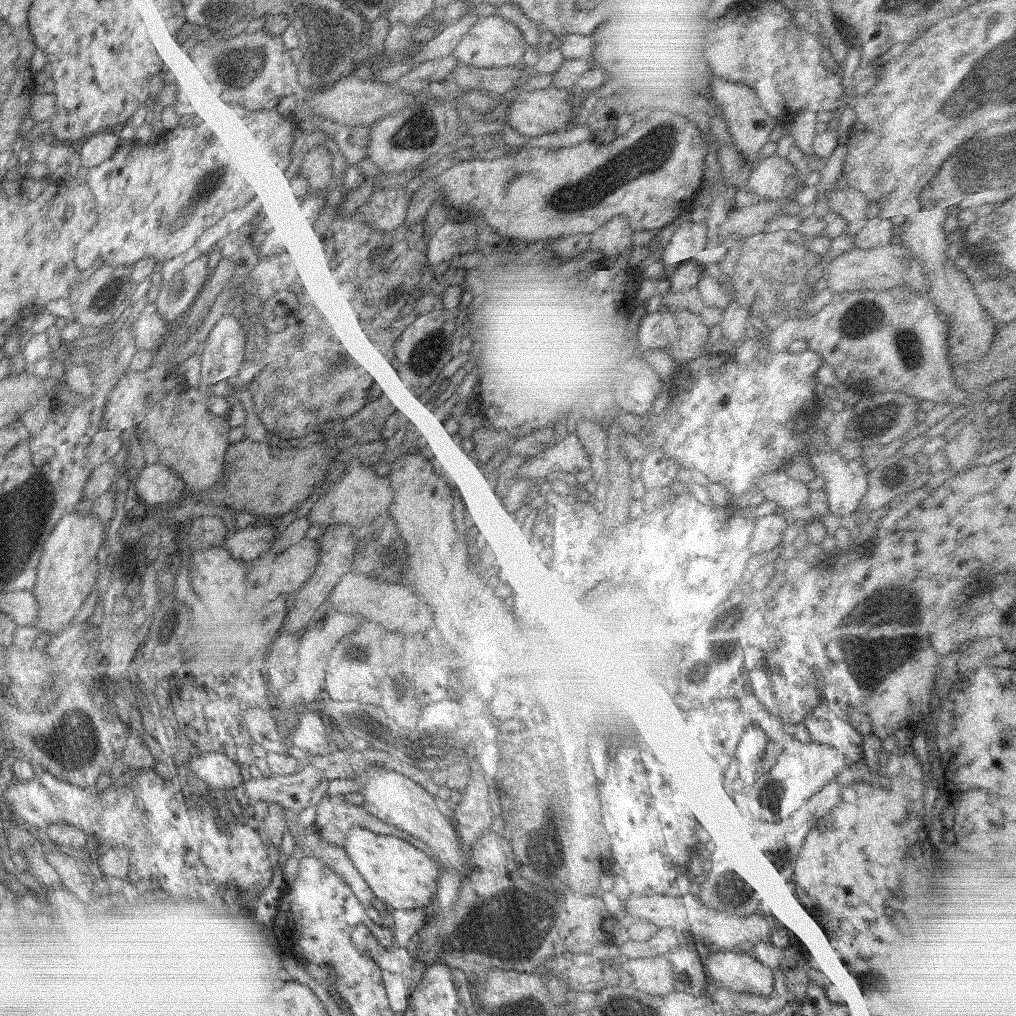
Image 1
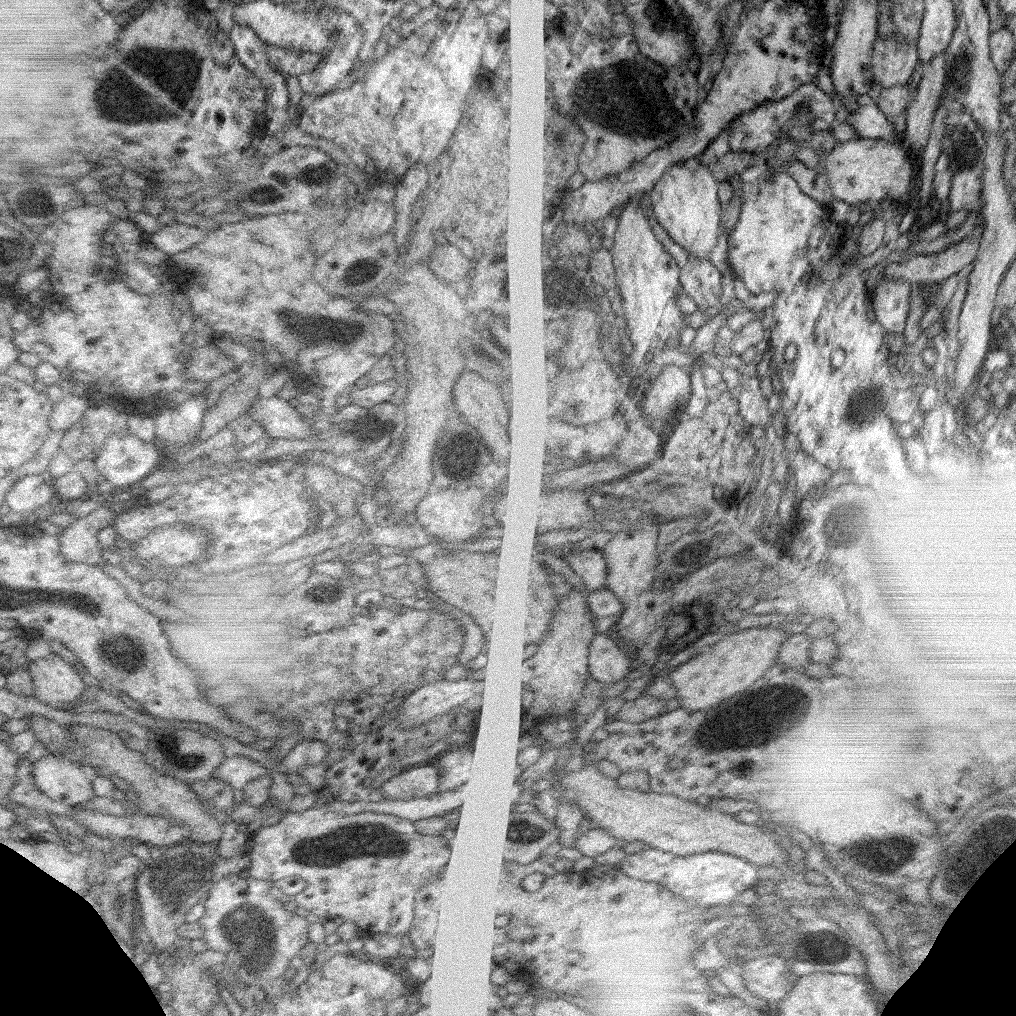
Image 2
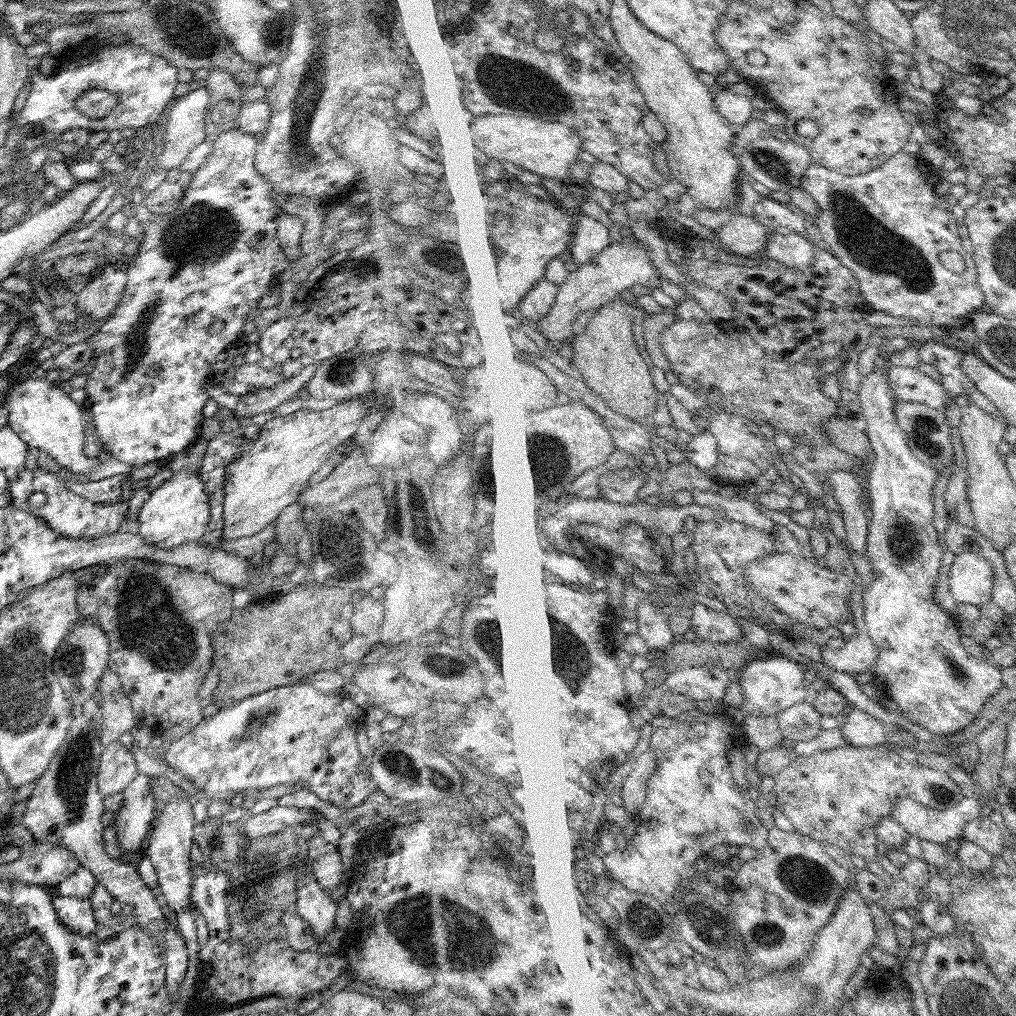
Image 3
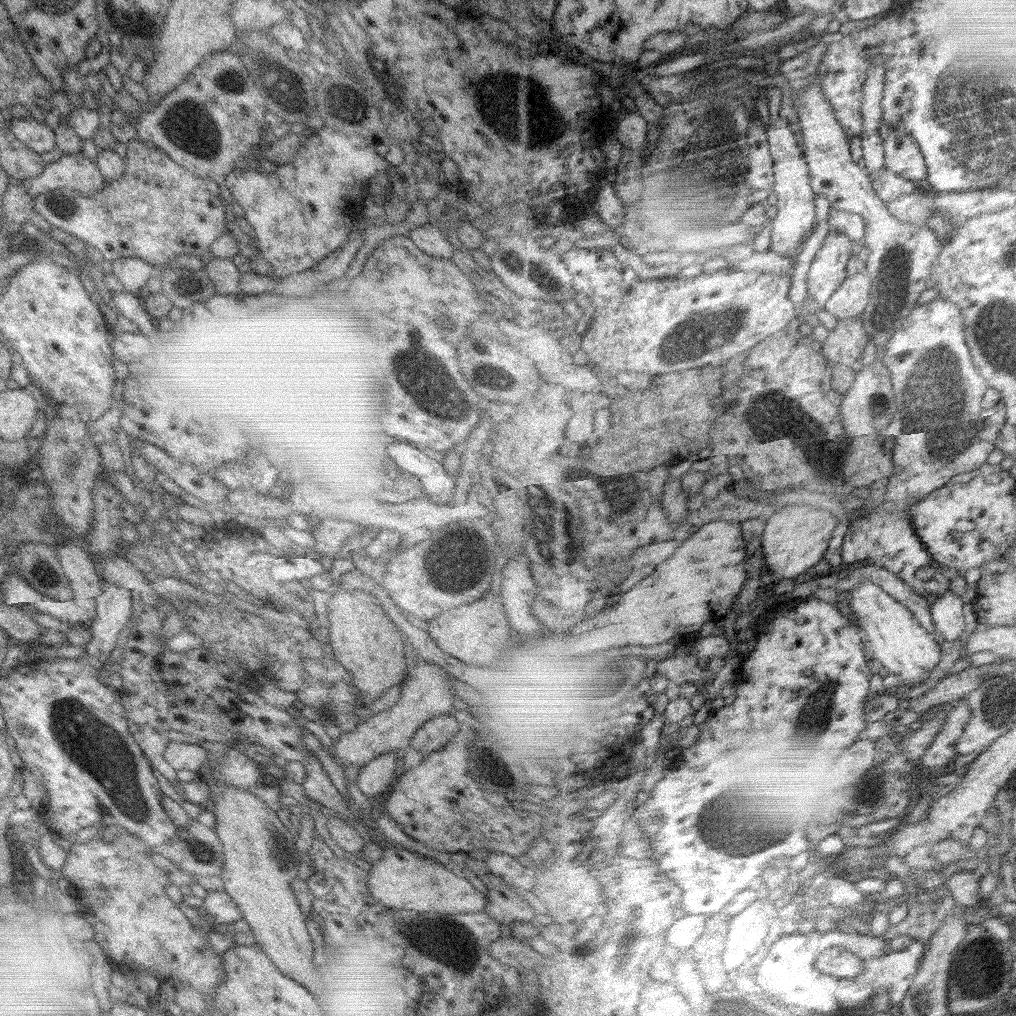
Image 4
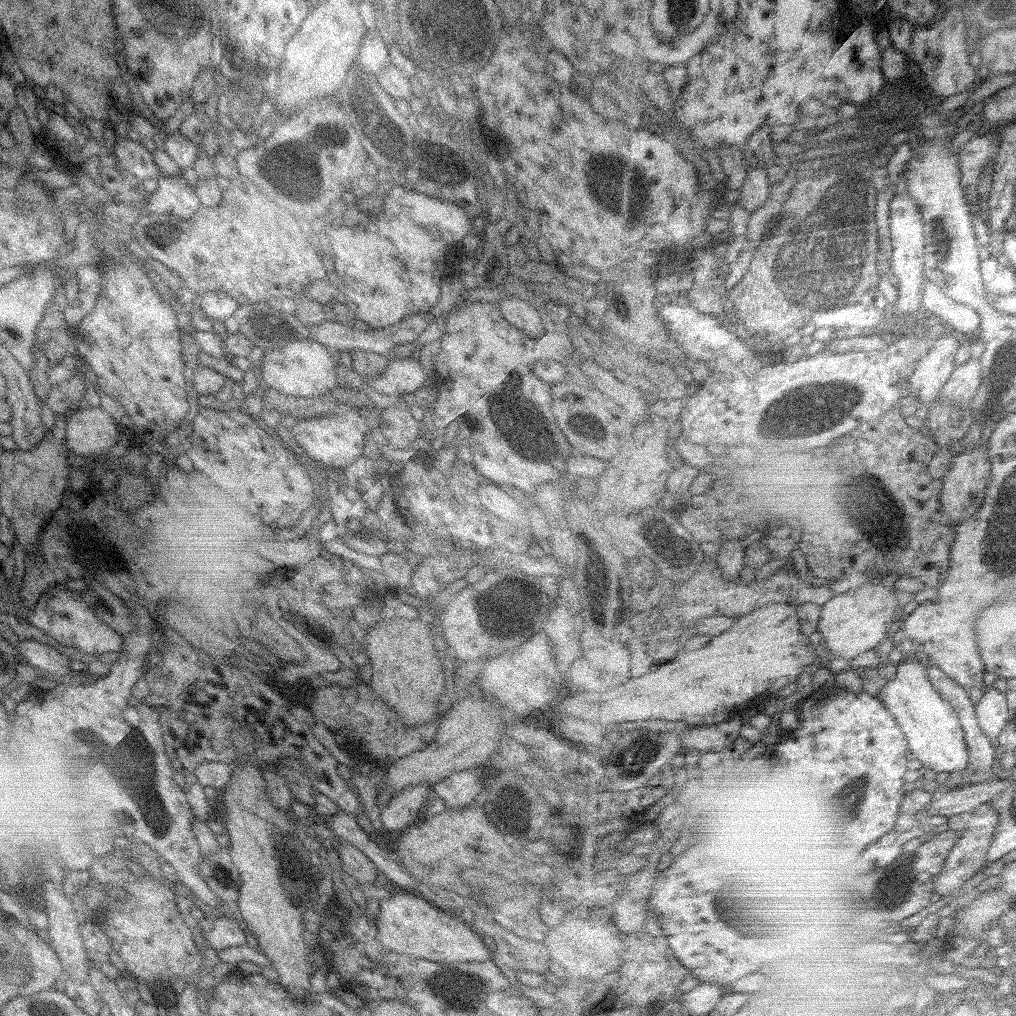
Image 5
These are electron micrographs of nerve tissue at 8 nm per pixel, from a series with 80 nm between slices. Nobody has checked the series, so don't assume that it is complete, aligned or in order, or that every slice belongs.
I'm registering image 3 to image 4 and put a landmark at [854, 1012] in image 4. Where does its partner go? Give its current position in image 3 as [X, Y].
[77, 54]

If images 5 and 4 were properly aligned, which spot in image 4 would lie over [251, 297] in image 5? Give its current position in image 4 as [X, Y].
[163, 256]

